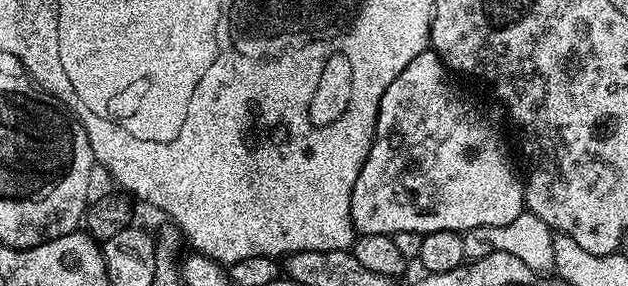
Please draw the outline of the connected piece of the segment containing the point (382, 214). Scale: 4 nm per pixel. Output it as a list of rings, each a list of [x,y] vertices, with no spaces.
[[[427,51],[416,55],[392,83],[388,83],[388,91],[380,99],[380,111],[376,119],[374,128],[374,142],[370,148],[368,159],[364,167],[360,167],[360,175],[356,179],[356,187],[352,187],[352,211],[350,218],[354,224],[355,230],[359,234],[367,233],[376,235],[377,233],[389,233],[391,235],[398,232],[416,232],[423,235],[432,231],[452,230],[454,232],[465,232],[470,228],[482,226],[506,226],[512,224],[514,219],[525,210],[525,186],[515,169],[512,167],[512,161],[508,149],[497,129],[497,127],[454,86],[455,78],[452,76],[446,64],[438,58],[437,53]]]

